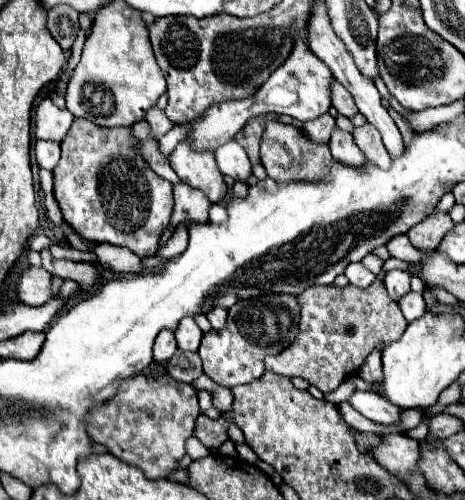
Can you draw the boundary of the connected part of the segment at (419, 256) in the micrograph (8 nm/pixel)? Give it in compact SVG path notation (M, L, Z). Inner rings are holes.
M406 236L392 238L386 248L390 250L390 254L394 258L400 258L400 260L406 260L406 262L424 262L426 254L430 252L430 250L418 250L418 248L410 246L410 242L408 242Z

